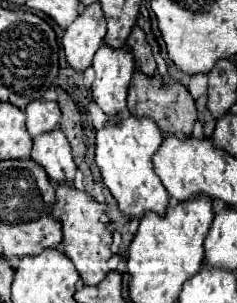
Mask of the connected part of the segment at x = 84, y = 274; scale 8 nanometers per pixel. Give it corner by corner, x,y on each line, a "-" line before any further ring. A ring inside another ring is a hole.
60,184
56,188
56,204
52,206
52,216
62,222
64,252
72,260
72,264
76,266
80,280
86,286
96,286
110,272
106,262
112,256
112,252
110,252
112,236
108,232
108,224
104,224
100,220
104,214
106,214
106,204
90,200
86,192
80,192
80,190
70,188
66,184

